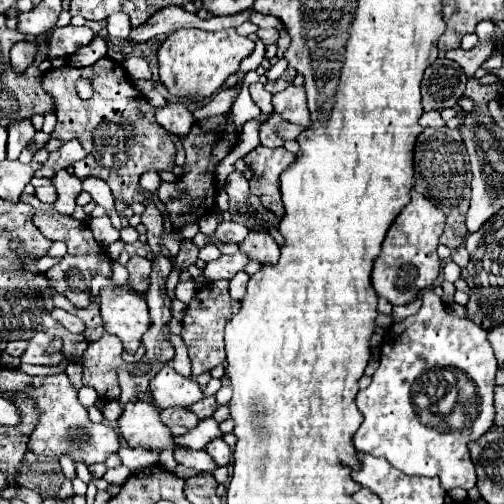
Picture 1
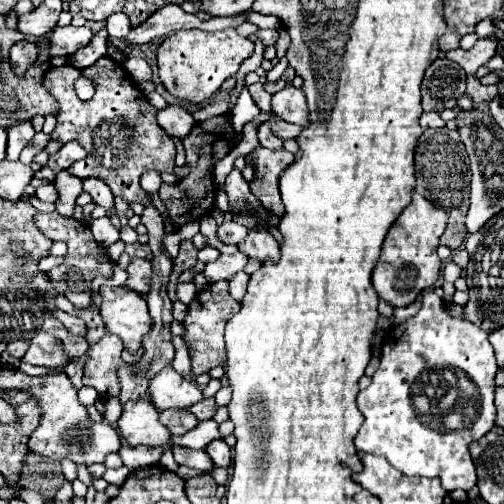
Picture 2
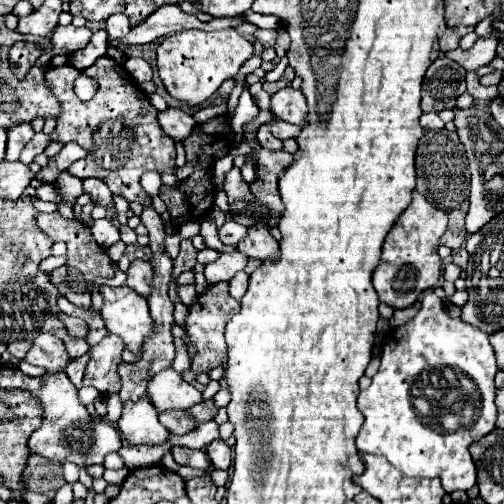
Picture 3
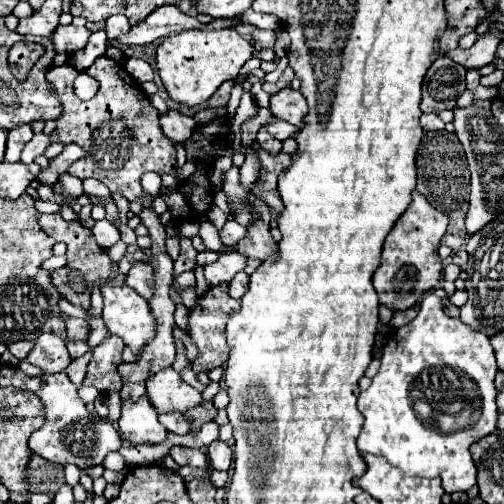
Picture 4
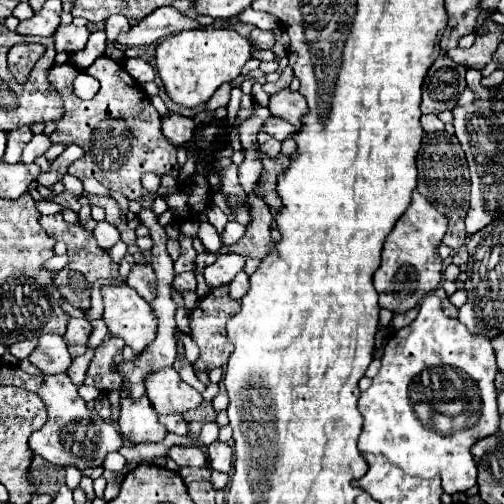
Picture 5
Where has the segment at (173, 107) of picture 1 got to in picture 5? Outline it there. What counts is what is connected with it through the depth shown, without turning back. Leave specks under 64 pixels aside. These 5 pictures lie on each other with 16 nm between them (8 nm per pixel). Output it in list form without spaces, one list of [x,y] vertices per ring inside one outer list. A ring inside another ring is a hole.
[[[170,112],[168,116],[162,116],[160,118],[162,122],[162,132],[164,136],[174,144],[174,146],[180,146],[180,144],[186,144],[190,138],[192,138],[192,132],[196,128],[196,122],[188,116],[182,116],[182,114],[176,114],[176,112]]]

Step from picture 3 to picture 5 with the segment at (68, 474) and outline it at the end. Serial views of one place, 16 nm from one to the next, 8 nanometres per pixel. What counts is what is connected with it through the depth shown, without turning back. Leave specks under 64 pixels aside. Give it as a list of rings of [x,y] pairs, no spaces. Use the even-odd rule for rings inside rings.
[[[67,466],[65,468],[65,478],[66,485],[74,491],[76,487],[80,485],[81,481],[81,471],[78,470],[75,466]]]

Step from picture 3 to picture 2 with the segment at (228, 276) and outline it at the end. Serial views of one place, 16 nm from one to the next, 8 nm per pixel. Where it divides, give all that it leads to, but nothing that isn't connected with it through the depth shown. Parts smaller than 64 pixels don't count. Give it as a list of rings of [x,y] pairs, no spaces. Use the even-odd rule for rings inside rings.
[[[236,252],[232,256],[222,254],[218,260],[206,264],[204,268],[204,276],[208,282],[216,282],[216,280],[230,280],[236,272],[244,270],[244,266],[248,264],[248,256],[244,256],[242,252]]]

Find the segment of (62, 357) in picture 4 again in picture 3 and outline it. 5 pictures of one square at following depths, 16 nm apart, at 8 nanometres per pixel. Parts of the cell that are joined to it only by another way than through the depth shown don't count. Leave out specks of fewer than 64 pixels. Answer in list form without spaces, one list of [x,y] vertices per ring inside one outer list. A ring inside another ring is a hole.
[[[42,332],[32,340],[32,346],[30,346],[28,354],[24,356],[24,362],[34,364],[34,366],[42,366],[48,372],[58,372],[68,366],[70,358],[68,358],[60,338]]]

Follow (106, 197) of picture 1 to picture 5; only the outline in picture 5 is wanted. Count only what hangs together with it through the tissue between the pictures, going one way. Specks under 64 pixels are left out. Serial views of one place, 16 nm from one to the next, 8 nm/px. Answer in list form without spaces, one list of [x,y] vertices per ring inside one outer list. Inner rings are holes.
[[[85,178],[82,180],[83,188],[85,191],[95,195],[107,196],[109,190],[94,178]]]

